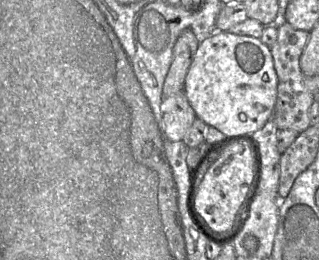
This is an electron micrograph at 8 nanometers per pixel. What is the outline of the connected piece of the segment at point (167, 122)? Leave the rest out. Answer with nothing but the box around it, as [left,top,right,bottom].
[161,90,196,141]

